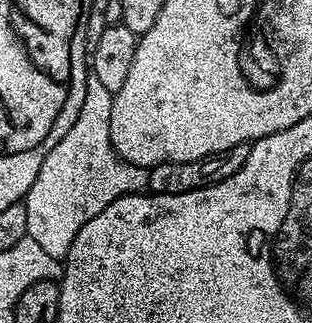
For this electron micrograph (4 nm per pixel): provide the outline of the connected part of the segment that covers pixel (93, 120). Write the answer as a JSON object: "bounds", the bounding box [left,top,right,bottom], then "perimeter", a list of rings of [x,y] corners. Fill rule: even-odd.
{"bounds":[27,70,148,260],"perimeter":[[[88,70],[81,113],[77,113],[77,121],[73,121],[69,133],[49,149],[45,161],[41,161],[37,181],[33,181],[27,194],[27,238],[37,241],[37,245],[41,245],[41,249],[54,259],[66,260],[77,233],[81,233],[81,225],[85,225],[85,221],[93,221],[101,209],[122,195],[148,190],[148,168],[133,165],[115,152],[109,133],[114,100],[113,92],[105,89],[97,73]]]}

